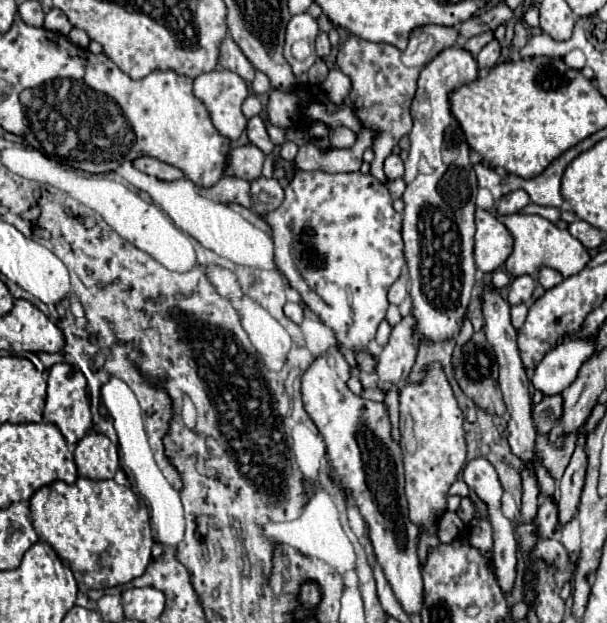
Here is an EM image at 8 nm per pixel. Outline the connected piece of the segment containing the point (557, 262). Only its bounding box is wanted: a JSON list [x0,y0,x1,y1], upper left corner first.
[498,214,590,278]

